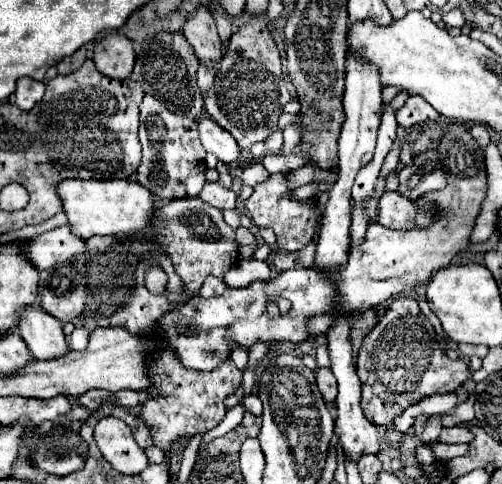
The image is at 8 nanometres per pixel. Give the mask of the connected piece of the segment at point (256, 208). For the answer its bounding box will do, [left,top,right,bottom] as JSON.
[245,174,319,252]

